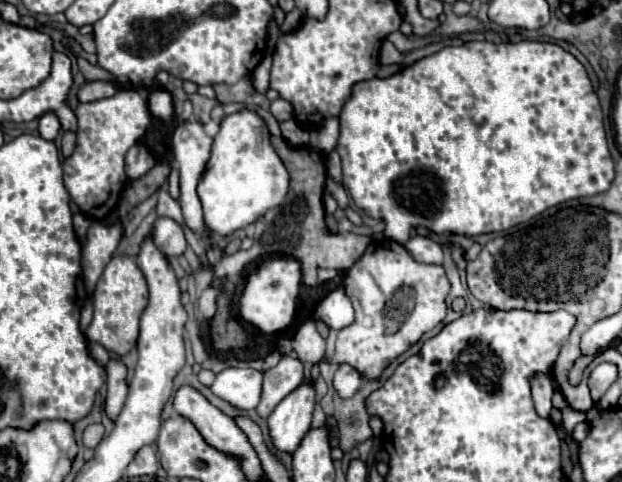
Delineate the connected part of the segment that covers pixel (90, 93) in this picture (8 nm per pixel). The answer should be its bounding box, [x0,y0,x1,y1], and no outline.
[79,81,117,103]

